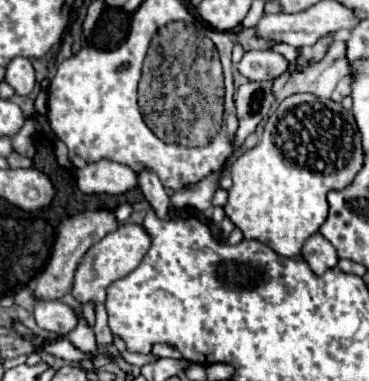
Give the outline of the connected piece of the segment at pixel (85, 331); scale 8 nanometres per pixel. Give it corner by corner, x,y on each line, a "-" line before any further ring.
76,311
76,315
78,315
78,325
76,325
70,333
56,335
54,341
58,341
58,339
66,339
66,341
70,341
76,349
80,349
82,353
88,353
88,355
92,355
92,359
98,359
98,345
96,345
94,329
86,323
82,311

